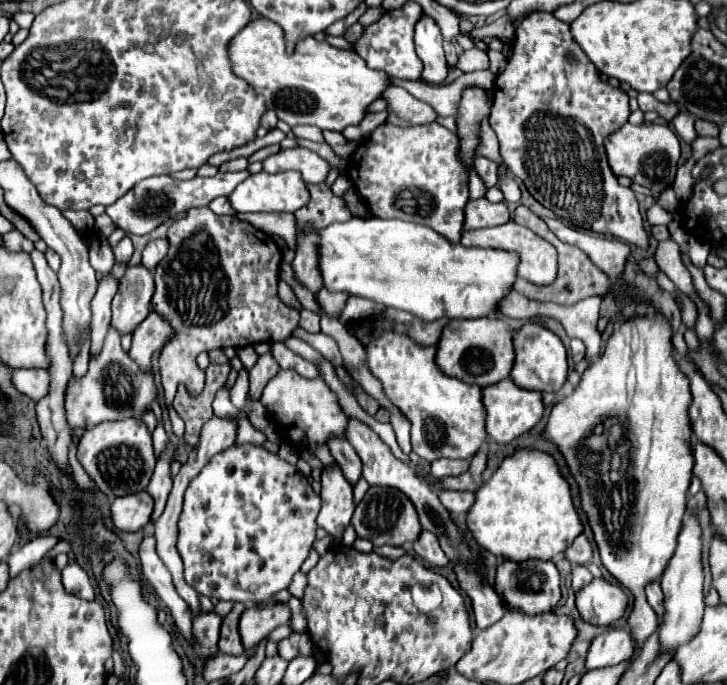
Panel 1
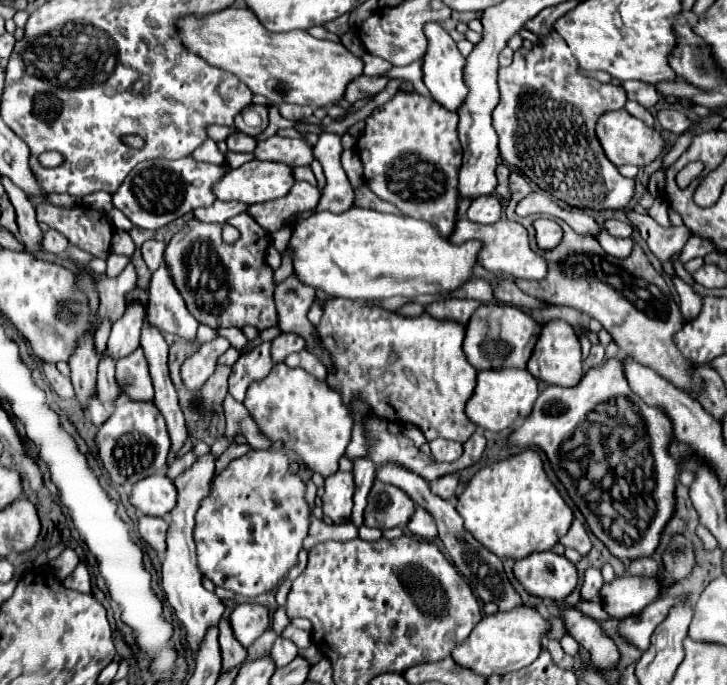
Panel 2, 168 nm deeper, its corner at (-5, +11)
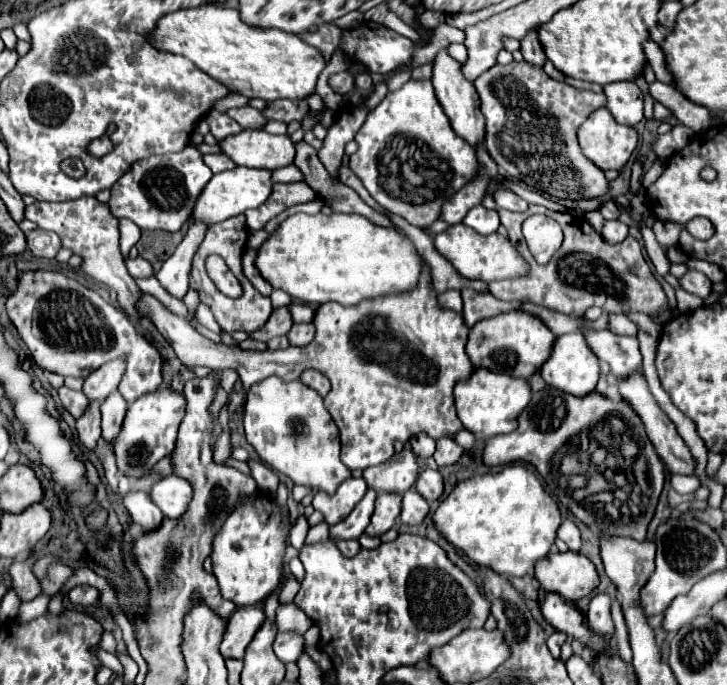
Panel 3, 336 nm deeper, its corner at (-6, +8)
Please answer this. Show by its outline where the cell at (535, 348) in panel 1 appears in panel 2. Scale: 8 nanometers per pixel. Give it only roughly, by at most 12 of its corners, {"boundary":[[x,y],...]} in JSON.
{"boundary":[[563,320],[543,324],[527,370],[547,384],[575,386],[581,346]]}

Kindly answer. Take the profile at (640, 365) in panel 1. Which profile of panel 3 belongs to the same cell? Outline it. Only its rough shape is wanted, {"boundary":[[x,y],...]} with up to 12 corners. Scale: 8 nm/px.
{"boundary":[[534,393],[486,467],[534,465],[598,533],[646,539],[664,465],[630,405]]}

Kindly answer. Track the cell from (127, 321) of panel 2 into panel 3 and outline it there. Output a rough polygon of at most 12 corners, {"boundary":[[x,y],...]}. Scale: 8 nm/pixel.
{"boundary":[[110,361],[86,377],[82,393],[104,401],[118,387],[124,361]]}

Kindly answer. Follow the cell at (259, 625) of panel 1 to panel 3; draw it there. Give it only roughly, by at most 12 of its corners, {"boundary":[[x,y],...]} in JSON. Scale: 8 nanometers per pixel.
{"boundary":[[260,607],[236,609],[226,623],[220,653],[242,659],[264,621]]}

